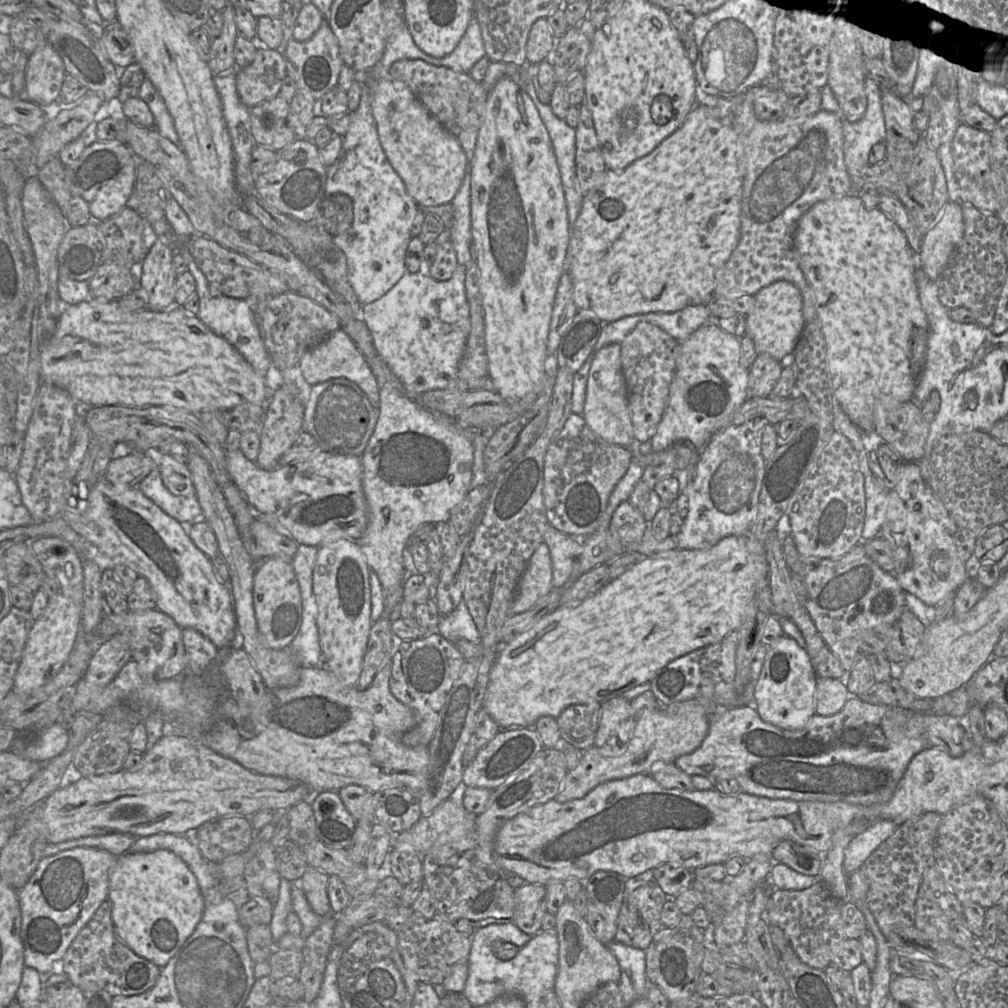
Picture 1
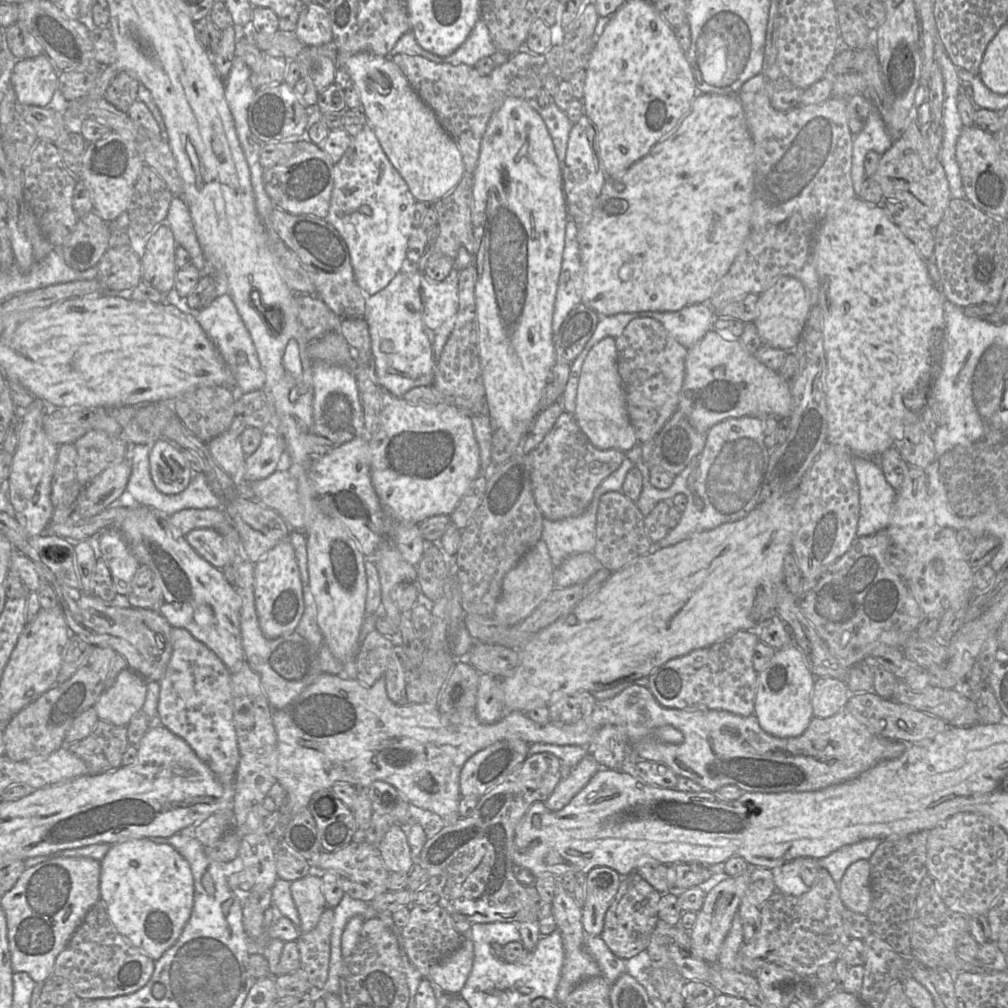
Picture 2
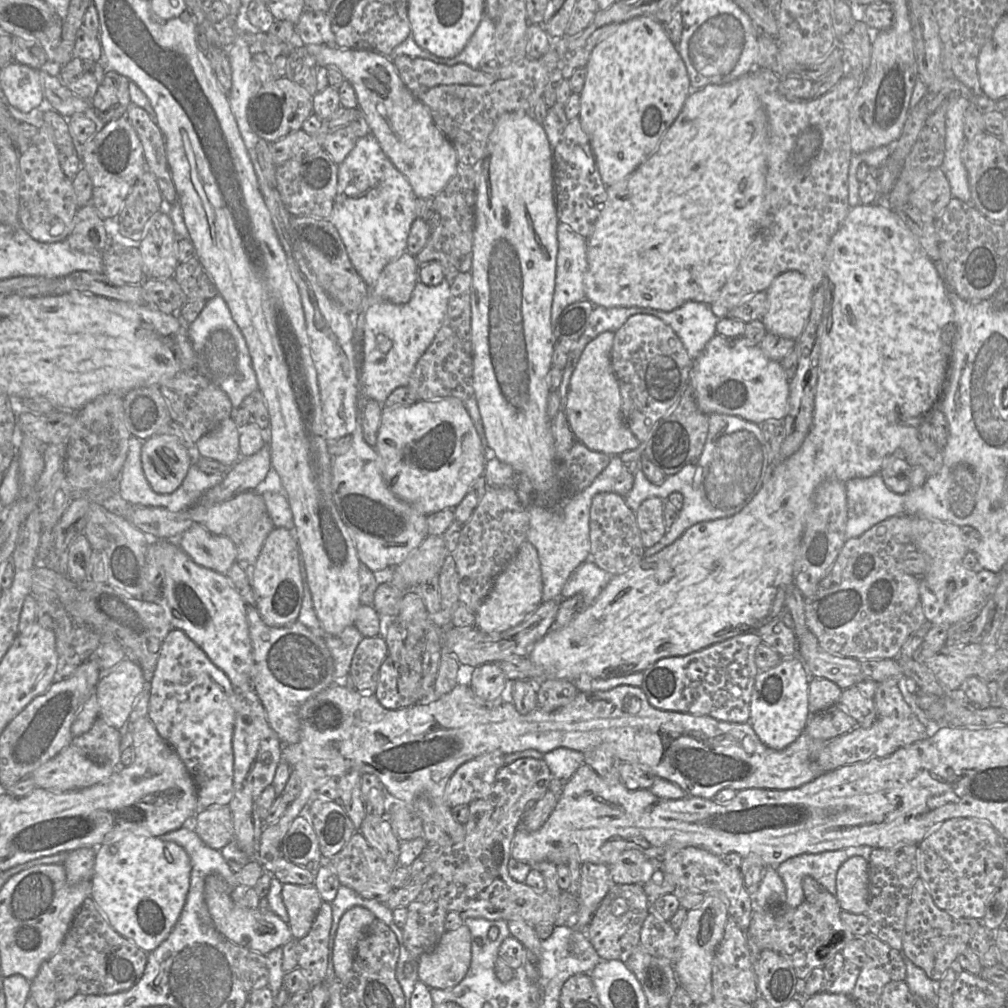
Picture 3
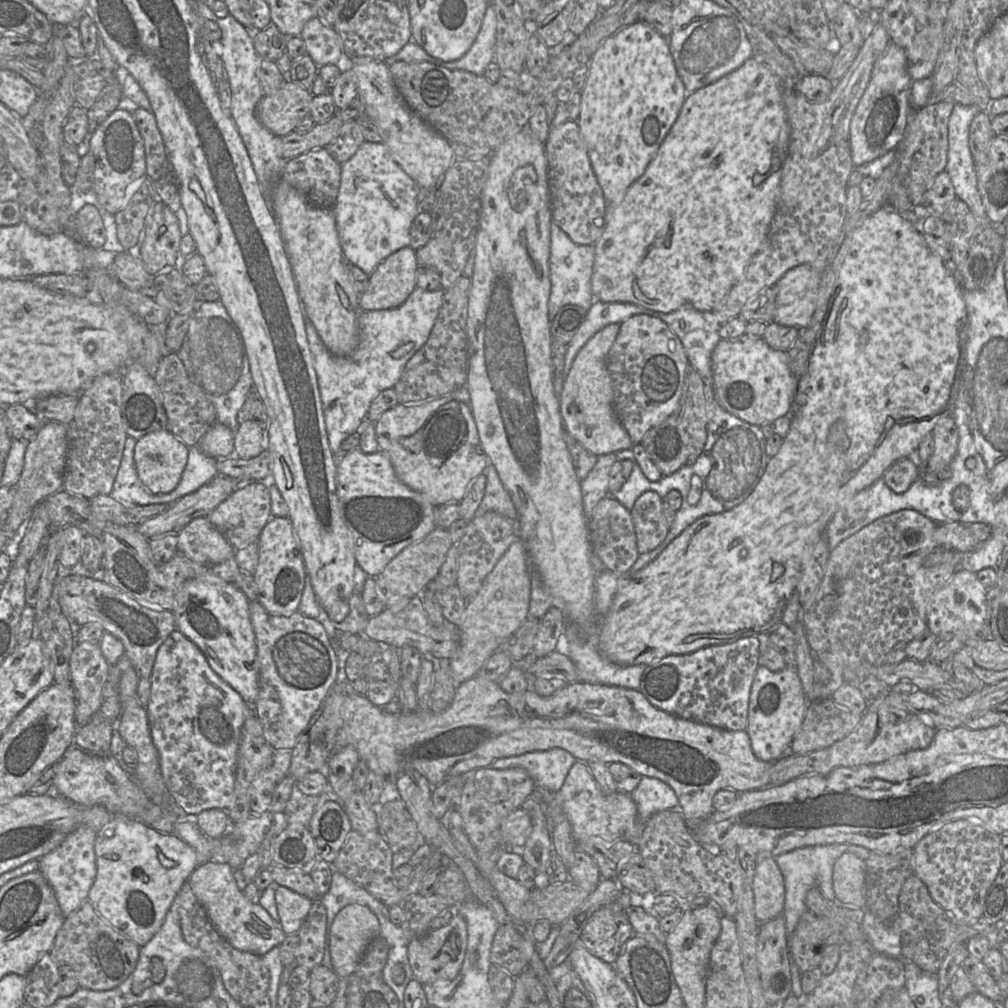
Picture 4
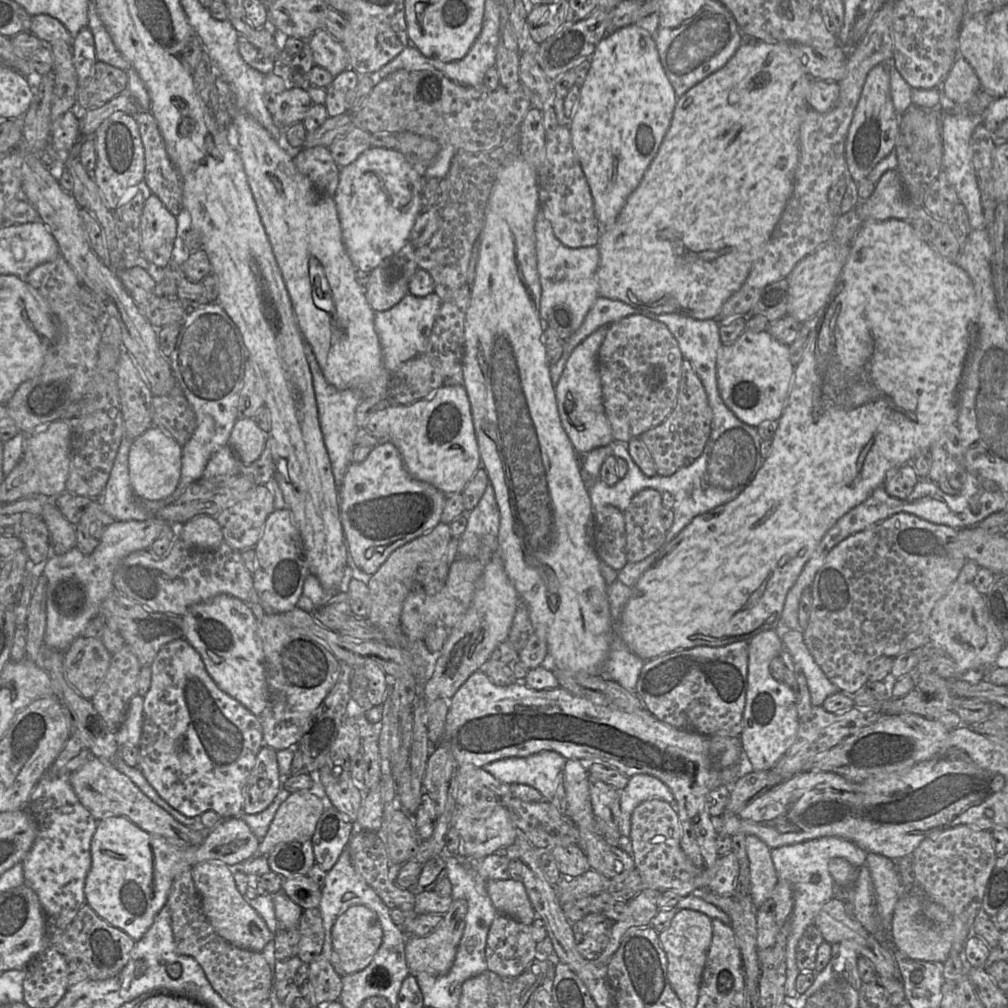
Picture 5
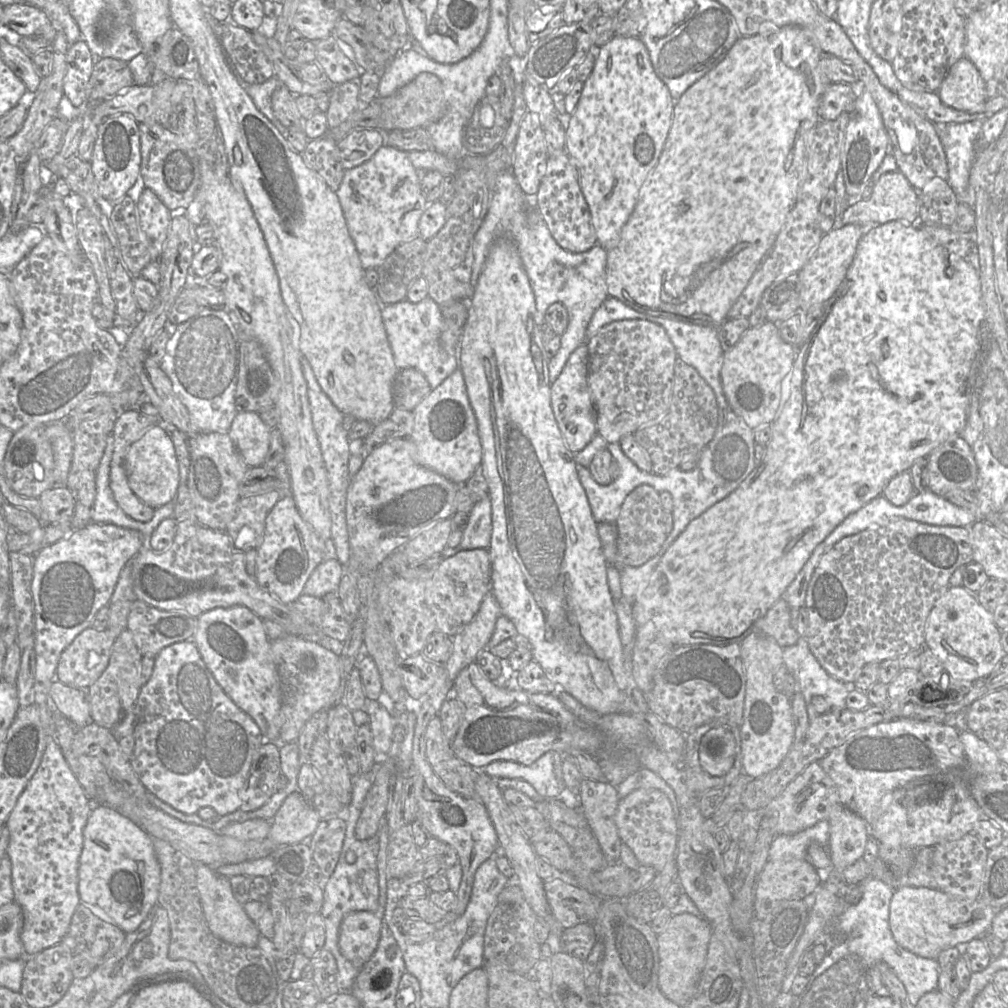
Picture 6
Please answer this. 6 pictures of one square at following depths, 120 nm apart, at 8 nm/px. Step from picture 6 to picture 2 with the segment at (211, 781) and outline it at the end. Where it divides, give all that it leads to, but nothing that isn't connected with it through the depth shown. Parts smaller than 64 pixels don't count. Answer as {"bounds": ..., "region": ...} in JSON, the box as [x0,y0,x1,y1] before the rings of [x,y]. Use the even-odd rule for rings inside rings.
{"bounds":[157,628,239,790],"region":[[[172,628],[172,654],[162,679],[157,722],[182,738],[212,771],[225,790],[234,789],[239,747],[234,725],[231,672],[221,659],[185,628]]]}

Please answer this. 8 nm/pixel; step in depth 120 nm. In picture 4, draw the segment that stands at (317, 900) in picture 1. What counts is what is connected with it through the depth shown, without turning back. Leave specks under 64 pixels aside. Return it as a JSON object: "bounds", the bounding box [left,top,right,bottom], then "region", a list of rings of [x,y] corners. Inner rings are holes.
{"bounds":[275,885,313,935],"region":[[[280,885],[275,901],[283,932],[286,935],[298,934],[313,901]]]}

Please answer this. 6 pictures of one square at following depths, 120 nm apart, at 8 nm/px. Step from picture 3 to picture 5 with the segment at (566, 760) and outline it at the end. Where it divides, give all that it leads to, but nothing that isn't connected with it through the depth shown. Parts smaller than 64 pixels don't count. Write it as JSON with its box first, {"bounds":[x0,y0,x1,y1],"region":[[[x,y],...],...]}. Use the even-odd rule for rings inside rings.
{"bounds":[483,751,566,801],"region":[[[543,751],[528,757],[510,757],[493,761],[483,769],[509,785],[526,784],[537,789],[548,801],[563,779],[566,759],[555,751]]]}

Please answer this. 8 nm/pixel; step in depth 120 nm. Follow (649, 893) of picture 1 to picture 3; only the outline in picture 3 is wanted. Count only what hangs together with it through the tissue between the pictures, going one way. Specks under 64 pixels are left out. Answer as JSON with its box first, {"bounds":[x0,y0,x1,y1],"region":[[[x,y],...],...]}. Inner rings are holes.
{"bounds":[586,884,651,963],"region":[[[612,884],[609,892],[594,913],[586,935],[603,960],[619,960],[625,963],[631,953],[640,946],[643,923],[651,912],[651,901],[641,884]]]}

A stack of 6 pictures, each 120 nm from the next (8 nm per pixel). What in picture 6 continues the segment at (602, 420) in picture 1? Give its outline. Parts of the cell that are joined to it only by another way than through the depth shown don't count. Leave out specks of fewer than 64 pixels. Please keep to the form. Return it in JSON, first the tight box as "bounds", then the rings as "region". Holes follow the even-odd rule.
{"bounds":[551,342,597,453],"region":[[[586,342],[569,356],[563,370],[551,384],[551,406],[565,444],[572,453],[582,450],[597,434],[596,411],[588,387],[588,348]]]}

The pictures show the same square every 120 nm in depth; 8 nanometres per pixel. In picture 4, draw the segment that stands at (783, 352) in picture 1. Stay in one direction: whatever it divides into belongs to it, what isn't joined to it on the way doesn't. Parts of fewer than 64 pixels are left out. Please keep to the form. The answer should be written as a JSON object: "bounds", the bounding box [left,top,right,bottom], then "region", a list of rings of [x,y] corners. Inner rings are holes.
{"bounds":[773,264,821,330],"region":[[[809,264],[788,270],[776,283],[778,294],[773,322],[804,330],[817,308],[821,272]]]}

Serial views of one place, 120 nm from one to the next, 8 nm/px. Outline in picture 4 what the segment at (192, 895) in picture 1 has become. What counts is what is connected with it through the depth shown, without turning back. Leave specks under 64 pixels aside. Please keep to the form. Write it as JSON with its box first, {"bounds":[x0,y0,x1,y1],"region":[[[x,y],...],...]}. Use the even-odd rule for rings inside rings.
{"bounds":[88,816,200,947],"region":[[[115,816],[97,833],[94,845],[97,873],[88,894],[95,911],[117,932],[139,947],[147,944],[161,928],[181,886],[200,865],[197,852],[173,833],[162,833],[134,819]]]}

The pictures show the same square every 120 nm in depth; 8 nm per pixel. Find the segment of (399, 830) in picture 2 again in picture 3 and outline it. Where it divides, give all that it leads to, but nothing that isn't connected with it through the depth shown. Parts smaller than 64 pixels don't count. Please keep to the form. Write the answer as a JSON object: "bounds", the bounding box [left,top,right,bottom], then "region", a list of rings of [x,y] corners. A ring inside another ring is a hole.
{"bounds":[358,817,401,857],"region":[[[366,817],[358,830],[379,853],[398,857],[401,841],[394,834],[386,817]]]}

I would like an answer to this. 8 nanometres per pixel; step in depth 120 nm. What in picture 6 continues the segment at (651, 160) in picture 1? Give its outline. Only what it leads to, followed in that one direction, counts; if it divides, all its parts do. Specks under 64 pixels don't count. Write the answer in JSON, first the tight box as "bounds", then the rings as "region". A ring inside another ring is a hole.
{"bounds":[606,26,831,328],"region":[[[798,26],[779,27],[769,36],[759,33],[740,36],[724,59],[675,102],[672,127],[659,162],[642,189],[638,204],[622,232],[619,244],[607,250],[606,284],[610,297],[617,298],[638,312],[687,323],[719,328],[728,319],[729,310],[779,234],[805,178],[809,136],[819,120],[818,103],[825,88],[831,83],[822,72],[820,56],[820,50]]]}

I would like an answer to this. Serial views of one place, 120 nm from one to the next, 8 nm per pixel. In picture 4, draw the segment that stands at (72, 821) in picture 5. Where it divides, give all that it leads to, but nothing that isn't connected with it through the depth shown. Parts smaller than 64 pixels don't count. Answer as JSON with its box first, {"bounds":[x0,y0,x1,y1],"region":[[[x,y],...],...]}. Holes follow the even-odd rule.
{"bounds":[39,825,97,917],"region":[[[80,825],[52,851],[39,860],[40,873],[54,891],[56,900],[65,917],[72,914],[88,900],[88,894],[97,873],[94,851],[97,832],[86,825]]]}

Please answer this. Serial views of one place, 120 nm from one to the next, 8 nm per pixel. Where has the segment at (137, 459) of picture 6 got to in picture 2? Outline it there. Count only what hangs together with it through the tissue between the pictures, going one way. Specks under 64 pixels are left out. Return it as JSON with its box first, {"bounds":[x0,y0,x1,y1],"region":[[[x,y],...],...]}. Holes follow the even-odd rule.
{"bounds":[149,438,192,494],"region":[[[163,438],[151,445],[149,464],[152,480],[163,494],[182,492],[192,478],[192,470],[181,449]]]}

